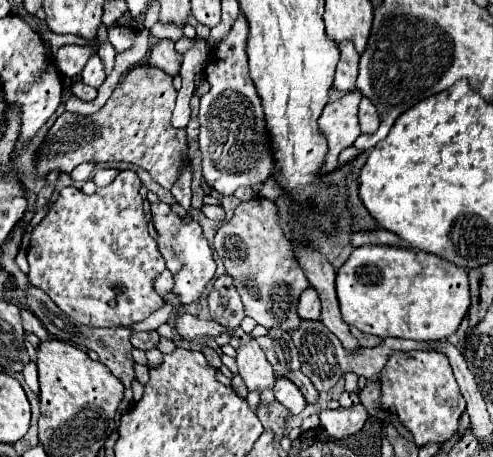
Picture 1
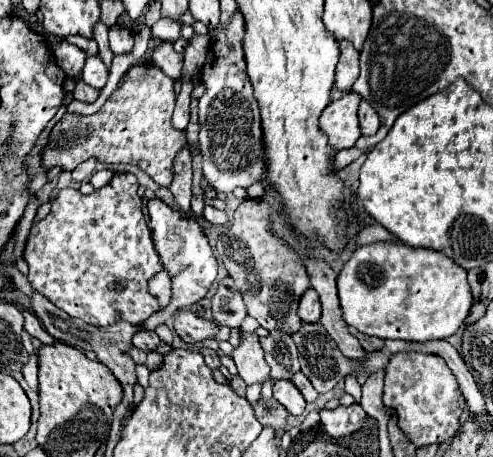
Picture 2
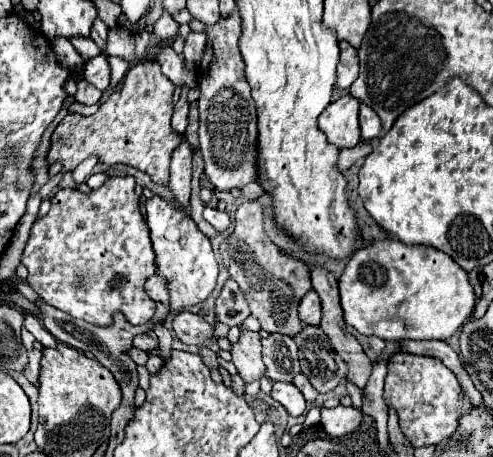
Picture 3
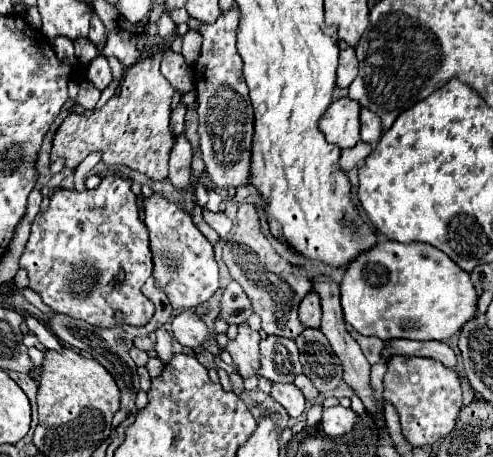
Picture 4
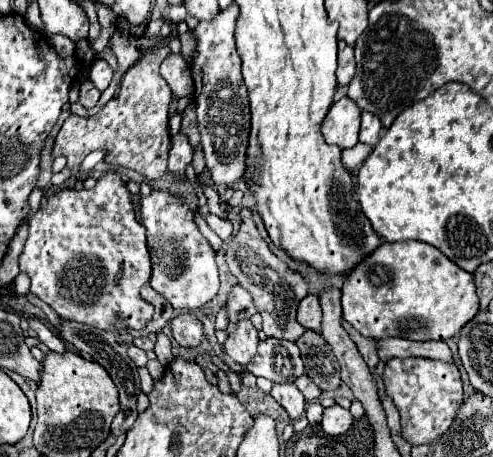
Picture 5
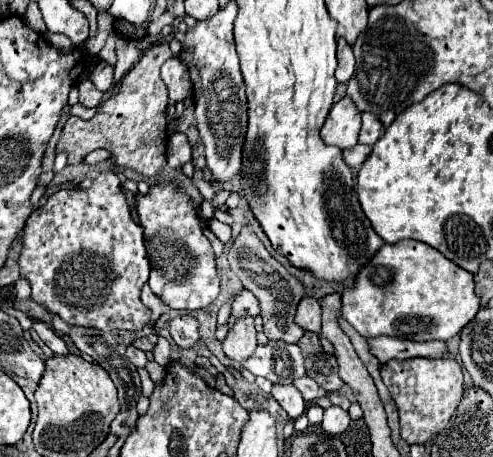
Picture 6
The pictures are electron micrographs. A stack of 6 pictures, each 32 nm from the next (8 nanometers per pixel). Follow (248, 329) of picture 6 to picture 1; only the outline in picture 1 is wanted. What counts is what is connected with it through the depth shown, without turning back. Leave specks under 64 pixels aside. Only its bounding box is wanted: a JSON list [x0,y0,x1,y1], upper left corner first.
[236,340,276,392]

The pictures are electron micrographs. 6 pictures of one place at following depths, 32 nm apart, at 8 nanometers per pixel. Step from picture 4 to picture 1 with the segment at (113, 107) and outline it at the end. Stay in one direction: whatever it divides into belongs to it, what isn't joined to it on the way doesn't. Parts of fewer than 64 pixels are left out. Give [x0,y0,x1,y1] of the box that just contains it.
[36,64,188,190]

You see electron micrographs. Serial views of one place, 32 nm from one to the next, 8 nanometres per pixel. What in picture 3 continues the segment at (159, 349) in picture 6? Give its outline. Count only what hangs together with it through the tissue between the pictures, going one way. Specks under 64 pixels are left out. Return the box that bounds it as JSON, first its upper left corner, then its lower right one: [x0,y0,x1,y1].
[154,324,172,358]

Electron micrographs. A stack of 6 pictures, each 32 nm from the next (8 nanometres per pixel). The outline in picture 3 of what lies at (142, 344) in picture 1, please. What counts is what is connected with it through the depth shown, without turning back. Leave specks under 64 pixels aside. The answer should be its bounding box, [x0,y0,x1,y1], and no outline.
[134,330,158,352]

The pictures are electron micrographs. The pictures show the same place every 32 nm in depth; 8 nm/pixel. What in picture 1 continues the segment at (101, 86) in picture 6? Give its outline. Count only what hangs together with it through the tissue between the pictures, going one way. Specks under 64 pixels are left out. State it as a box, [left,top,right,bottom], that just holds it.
[80,56,106,88]

